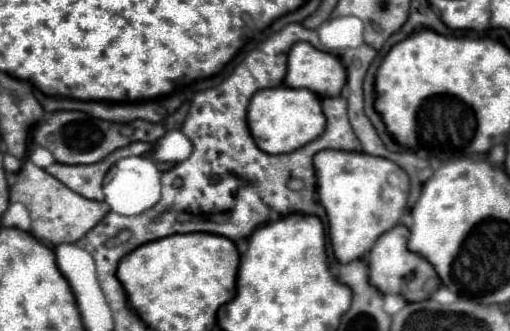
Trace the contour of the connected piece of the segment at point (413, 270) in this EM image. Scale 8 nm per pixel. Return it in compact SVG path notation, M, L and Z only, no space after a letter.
M396 225L388 233L380 235L376 245L368 253L368 277L372 285L376 285L376 289L380 289L382 293L400 293L406 301L424 301L440 287L440 279L424 257L408 251L406 243L408 229L404 225Z

